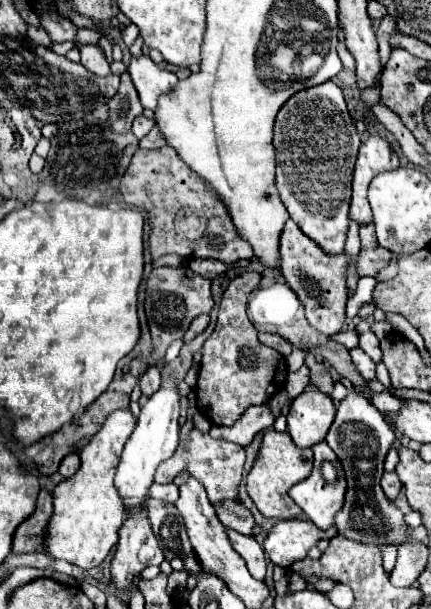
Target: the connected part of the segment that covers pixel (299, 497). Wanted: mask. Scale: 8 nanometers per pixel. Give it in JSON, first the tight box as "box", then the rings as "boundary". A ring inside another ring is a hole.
{"box":[290,442,346,530],"boundary":[[[326,442],[312,446],[312,450],[314,450],[314,470],[304,482],[290,488],[290,496],[300,506],[307,518],[310,518],[318,528],[326,530],[326,528],[334,526],[334,516],[344,506],[346,480],[344,480],[336,454],[330,450],[330,446],[326,446]],[[324,460],[332,460],[332,464],[336,464],[338,474],[340,474],[338,482],[328,484],[322,478]]]}

